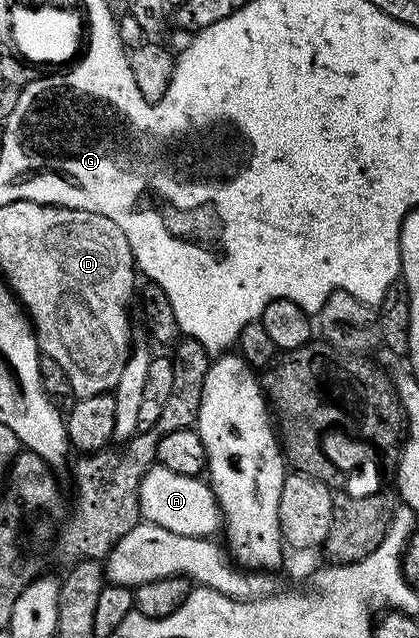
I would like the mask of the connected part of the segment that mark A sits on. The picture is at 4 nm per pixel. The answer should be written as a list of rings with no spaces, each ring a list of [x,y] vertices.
[[[155,463],[142,477],[138,495],[141,520],[168,527],[168,531],[176,531],[176,535],[209,538],[217,529],[219,532],[223,528],[218,500],[201,476],[176,475],[176,471],[168,471],[168,467]]]

